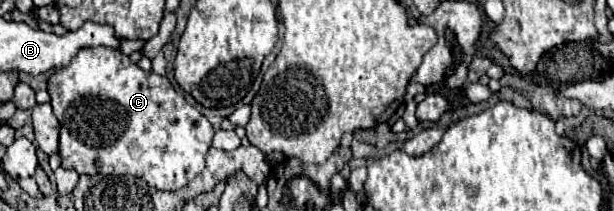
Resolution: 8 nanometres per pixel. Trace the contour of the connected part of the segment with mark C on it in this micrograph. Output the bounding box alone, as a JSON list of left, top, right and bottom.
[49,49,215,191]

